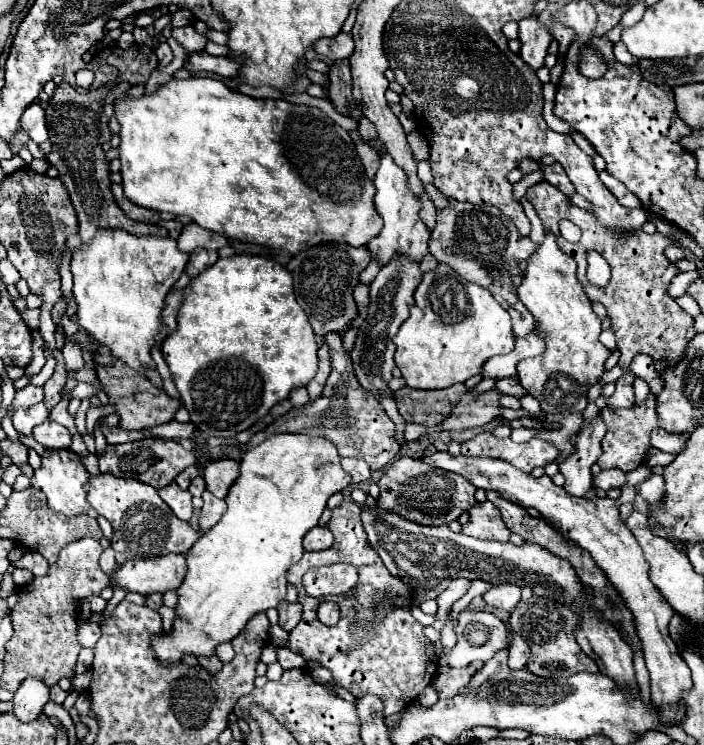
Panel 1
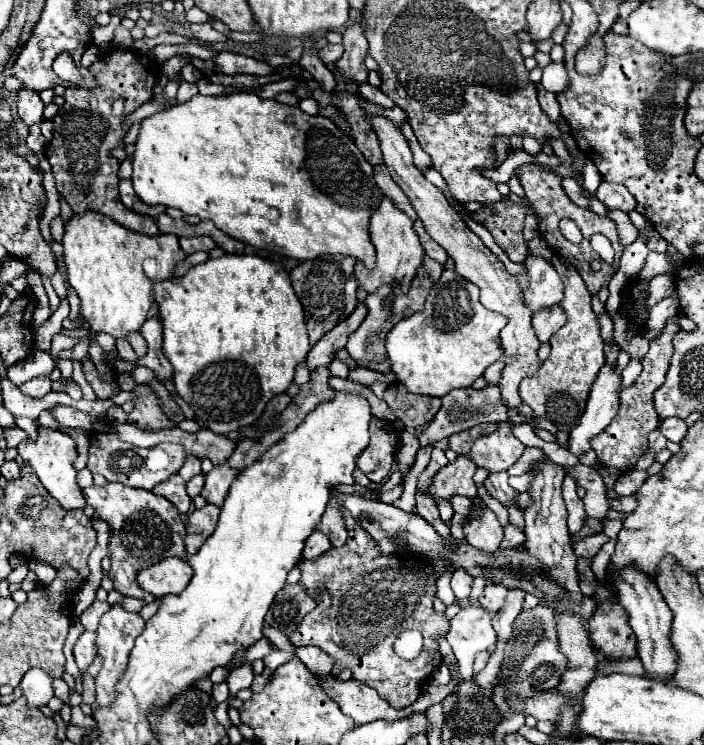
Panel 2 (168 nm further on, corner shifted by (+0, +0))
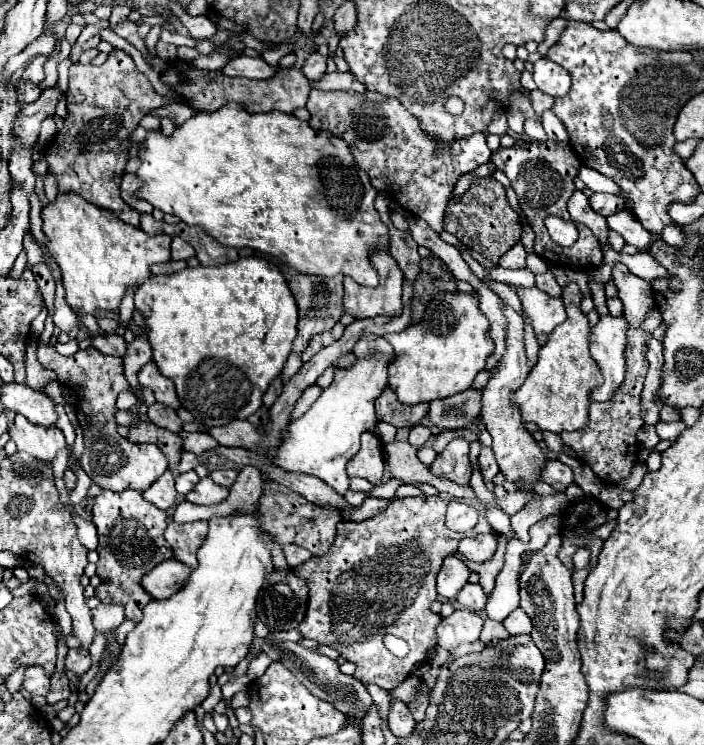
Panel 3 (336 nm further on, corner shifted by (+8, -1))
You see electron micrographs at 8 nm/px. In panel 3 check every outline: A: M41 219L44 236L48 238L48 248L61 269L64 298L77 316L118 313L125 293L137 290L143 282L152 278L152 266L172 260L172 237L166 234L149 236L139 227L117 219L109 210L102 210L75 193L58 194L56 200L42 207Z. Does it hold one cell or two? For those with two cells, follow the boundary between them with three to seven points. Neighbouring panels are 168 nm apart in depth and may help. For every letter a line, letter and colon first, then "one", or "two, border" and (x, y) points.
A: one

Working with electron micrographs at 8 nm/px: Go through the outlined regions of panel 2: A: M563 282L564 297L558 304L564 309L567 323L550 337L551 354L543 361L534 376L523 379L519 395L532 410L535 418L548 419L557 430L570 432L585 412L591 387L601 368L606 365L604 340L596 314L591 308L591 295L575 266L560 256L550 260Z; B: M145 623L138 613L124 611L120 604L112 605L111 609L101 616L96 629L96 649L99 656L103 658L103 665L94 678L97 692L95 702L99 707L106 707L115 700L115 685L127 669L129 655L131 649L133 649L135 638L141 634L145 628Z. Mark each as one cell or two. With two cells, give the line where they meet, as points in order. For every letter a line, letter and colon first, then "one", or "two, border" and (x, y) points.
A: one
B: one

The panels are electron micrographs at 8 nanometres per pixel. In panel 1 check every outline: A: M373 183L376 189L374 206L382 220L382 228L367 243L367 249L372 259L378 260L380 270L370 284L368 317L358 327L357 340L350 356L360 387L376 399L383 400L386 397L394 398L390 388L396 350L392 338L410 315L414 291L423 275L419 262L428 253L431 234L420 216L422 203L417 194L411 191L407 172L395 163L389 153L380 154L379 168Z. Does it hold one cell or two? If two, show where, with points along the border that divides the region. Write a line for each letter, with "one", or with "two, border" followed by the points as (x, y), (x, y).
A: two, border (418, 262), (406, 254), (395, 253), (380, 266)

